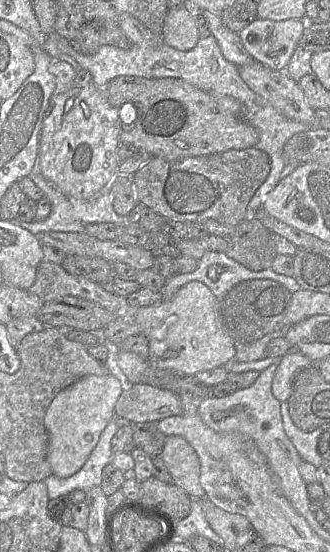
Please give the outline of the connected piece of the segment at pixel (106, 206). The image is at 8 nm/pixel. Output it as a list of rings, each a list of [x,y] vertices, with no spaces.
[[[40,142],[38,154],[36,156],[35,165],[29,174],[30,179],[43,191],[44,195],[51,203],[51,212],[43,221],[33,221],[30,223],[17,221],[20,227],[28,230],[33,235],[38,235],[47,231],[54,232],[84,232],[85,226],[91,223],[114,223],[122,227],[130,224],[127,216],[117,214],[113,209],[114,192],[111,190],[114,179],[111,179],[100,191],[100,196],[90,200],[77,200],[65,195],[56,189],[53,184],[47,182],[41,175],[40,169]]]

